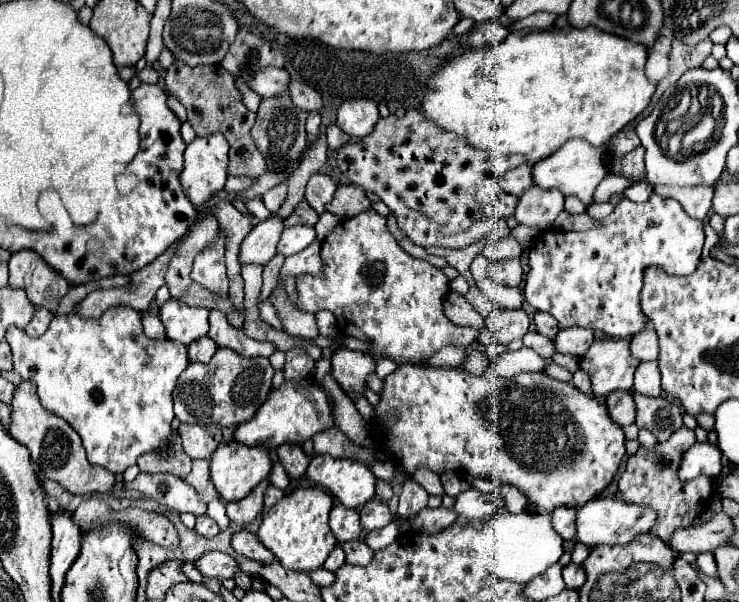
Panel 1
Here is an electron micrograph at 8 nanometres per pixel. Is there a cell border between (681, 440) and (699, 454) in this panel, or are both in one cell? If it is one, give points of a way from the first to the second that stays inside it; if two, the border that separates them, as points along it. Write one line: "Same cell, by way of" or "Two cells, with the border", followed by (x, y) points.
Two cells, with the border (697, 442), (685, 454), (679, 476), (684, 481), (696, 480), (701, 476), (717, 481)

